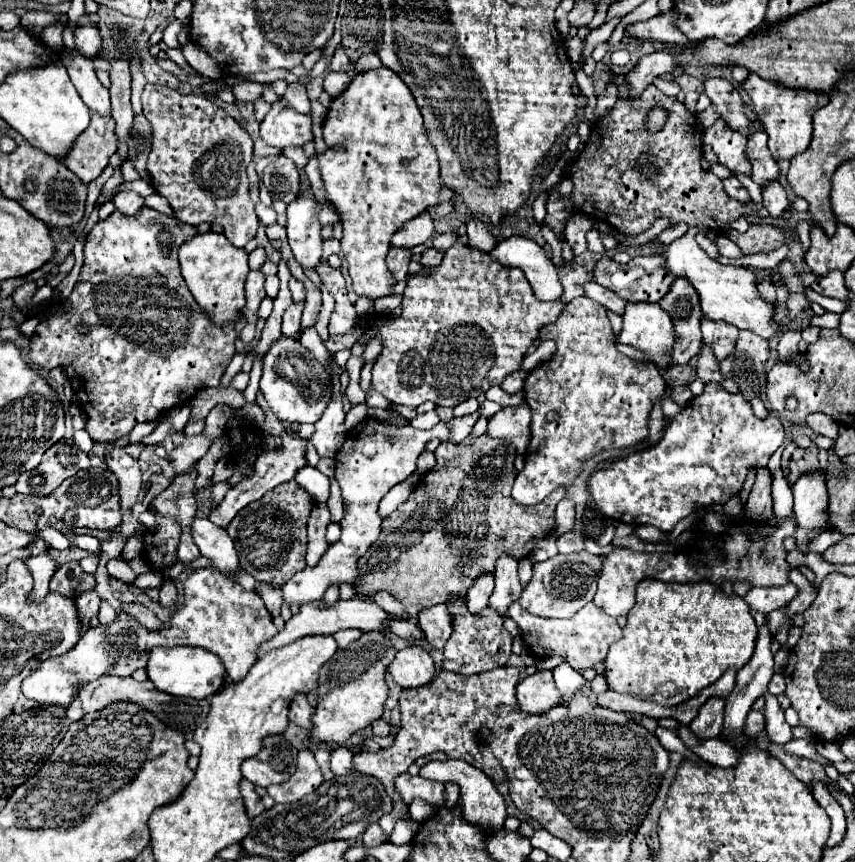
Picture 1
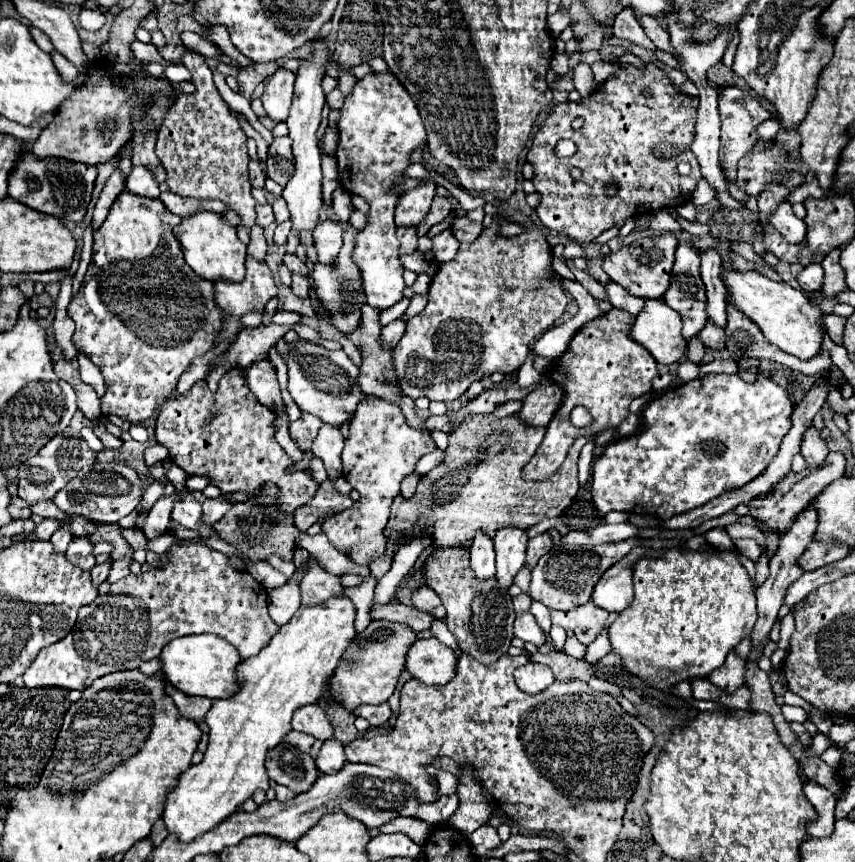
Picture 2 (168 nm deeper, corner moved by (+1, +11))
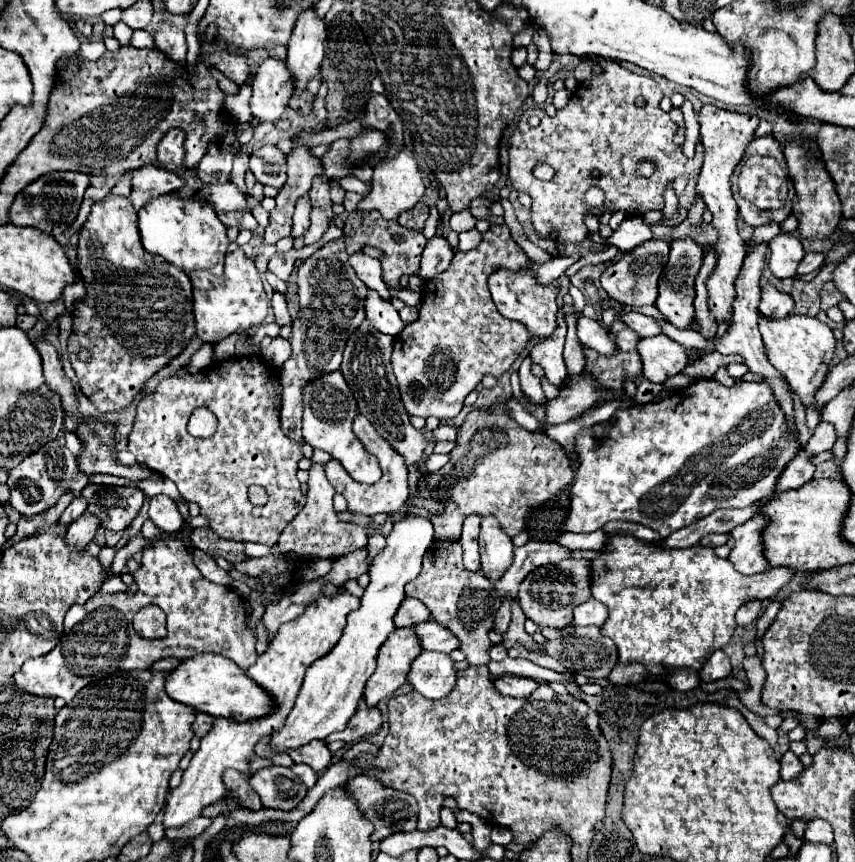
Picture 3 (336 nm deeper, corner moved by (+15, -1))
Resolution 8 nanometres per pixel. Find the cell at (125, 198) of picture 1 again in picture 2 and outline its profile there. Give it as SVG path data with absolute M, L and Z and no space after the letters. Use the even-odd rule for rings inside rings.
M136 166L132 170L132 174L126 180L126 190L132 192L132 194L148 196L148 198L158 198L160 196L160 184L156 182L154 174L144 166Z

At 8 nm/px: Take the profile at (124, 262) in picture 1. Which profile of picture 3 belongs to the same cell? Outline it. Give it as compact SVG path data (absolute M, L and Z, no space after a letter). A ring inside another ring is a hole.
M106 196L92 206L92 212L82 226L78 240L78 268L86 286L86 296L76 304L72 314L72 332L68 338L68 358L78 376L80 390L96 406L98 412L122 412L132 400L144 392L146 382L166 368L196 334L192 314L192 282L186 272L172 268L166 260L160 260L144 250L138 230L138 212L128 198ZM78 348L88 348L92 360L88 364L76 358Z

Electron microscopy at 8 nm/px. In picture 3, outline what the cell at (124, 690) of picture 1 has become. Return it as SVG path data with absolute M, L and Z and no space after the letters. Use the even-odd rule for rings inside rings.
M196 712L196 720L194 720L194 724L192 724L192 730L194 730L196 738L202 738L202 736L208 732L212 720L214 720L212 716L208 716L208 714L204 714L204 712Z

